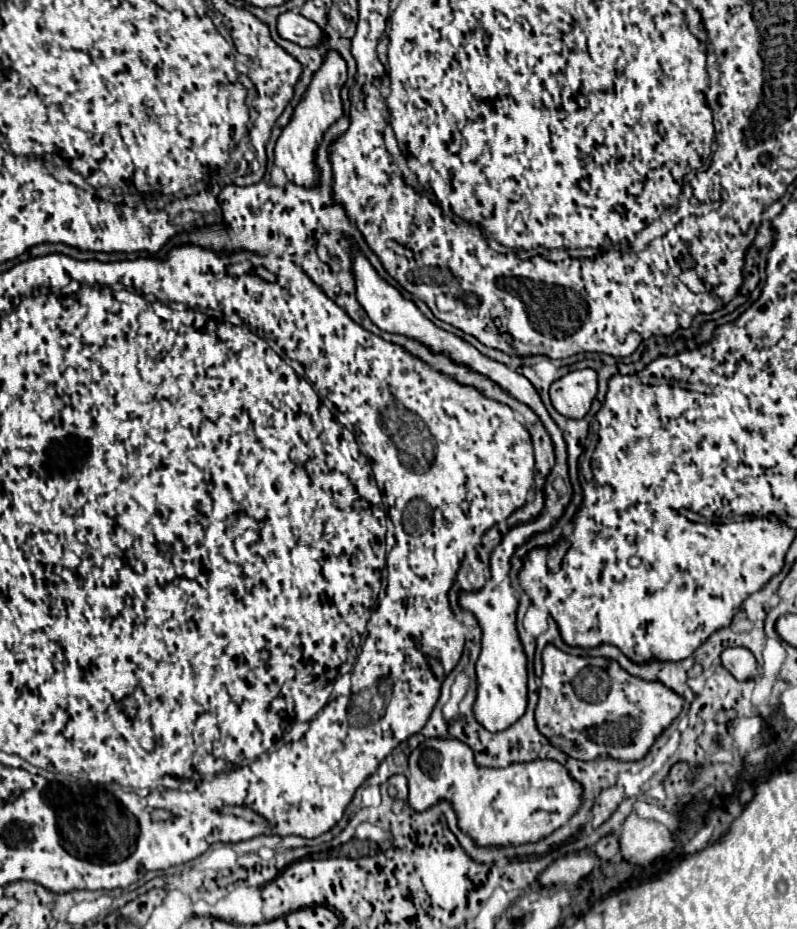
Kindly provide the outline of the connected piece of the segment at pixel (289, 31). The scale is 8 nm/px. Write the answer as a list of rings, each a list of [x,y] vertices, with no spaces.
[[[286,11],[278,17],[278,33],[300,47],[316,47],[326,39],[326,33],[298,11]]]

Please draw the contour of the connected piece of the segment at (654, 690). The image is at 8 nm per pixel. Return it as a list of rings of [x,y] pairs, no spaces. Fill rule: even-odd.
[[[550,645],[542,653],[542,665],[544,669],[536,705],[536,727],[554,747],[574,759],[594,761],[602,755],[608,755],[616,761],[644,759],[662,731],[668,729],[670,723],[678,717],[684,703],[684,697],[670,691],[666,685],[632,677],[618,663],[608,659],[592,659],[592,665],[600,665],[610,675],[610,693],[600,703],[586,703],[574,693],[572,679],[586,665],[590,665],[588,659],[572,657]]]

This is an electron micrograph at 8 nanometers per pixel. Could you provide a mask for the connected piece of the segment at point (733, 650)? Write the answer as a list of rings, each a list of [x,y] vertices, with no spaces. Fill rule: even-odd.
[[[728,647],[722,653],[722,665],[738,679],[748,681],[756,679],[758,675],[758,663],[754,655],[746,647]]]

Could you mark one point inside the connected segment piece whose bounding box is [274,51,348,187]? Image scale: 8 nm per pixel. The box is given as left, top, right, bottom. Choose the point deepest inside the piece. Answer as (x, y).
(296, 148)

